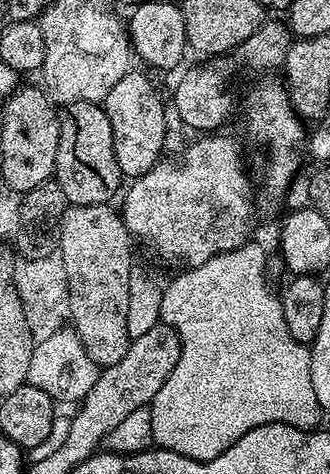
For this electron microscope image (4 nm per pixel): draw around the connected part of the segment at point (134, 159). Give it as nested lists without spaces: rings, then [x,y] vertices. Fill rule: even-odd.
[[[131,71],[126,73],[124,79],[120,79],[120,83],[116,83],[116,87],[112,87],[112,91],[108,91],[106,96],[104,108],[108,115],[108,123],[112,123],[112,139],[116,147],[116,163],[120,163],[123,178],[142,177],[152,166],[163,160],[162,148],[166,145],[166,109],[168,113],[168,107],[167,104],[165,107],[161,99],[157,97],[157,91],[157,87],[144,74]]]

